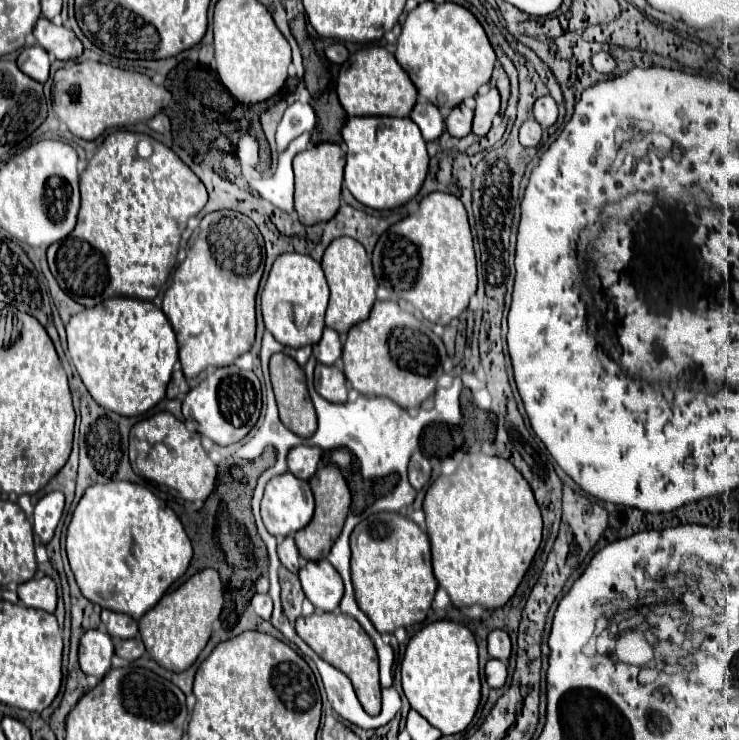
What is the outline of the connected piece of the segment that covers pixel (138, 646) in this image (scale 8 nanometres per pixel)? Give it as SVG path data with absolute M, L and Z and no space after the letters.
M140 637L136 639L114 639L114 647L116 647L116 655L128 661L138 659L144 653L144 643Z

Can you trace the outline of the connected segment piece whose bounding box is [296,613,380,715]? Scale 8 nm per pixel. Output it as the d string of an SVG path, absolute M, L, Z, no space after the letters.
M314 613L310 617L296 619L296 633L330 665L346 673L356 689L356 695L368 715L380 713L380 679L378 679L378 655L372 639L362 625L344 613Z

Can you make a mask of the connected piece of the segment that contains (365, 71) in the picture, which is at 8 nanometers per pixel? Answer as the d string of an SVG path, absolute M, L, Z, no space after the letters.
M380 45L360 49L354 55L350 55L350 59L340 67L336 91L344 111L350 117L364 117L364 115L408 117L418 97L418 91L410 81L408 73L398 65L396 57Z

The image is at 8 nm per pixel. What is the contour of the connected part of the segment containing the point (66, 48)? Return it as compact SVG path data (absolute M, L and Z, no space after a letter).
M40 17L36 27L34 27L34 37L38 39L38 45L42 45L50 55L54 55L56 59L76 59L82 55L82 43L80 39L74 35L74 31L62 27L62 25L54 25L52 21Z

